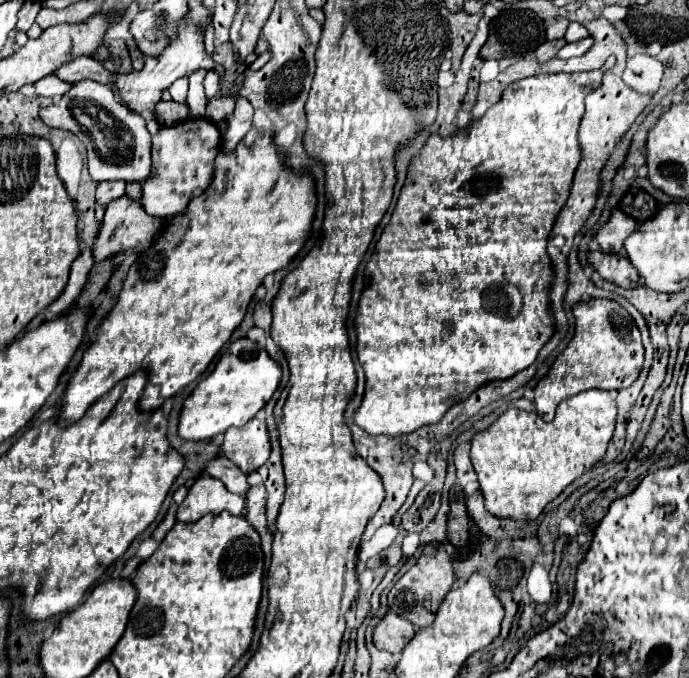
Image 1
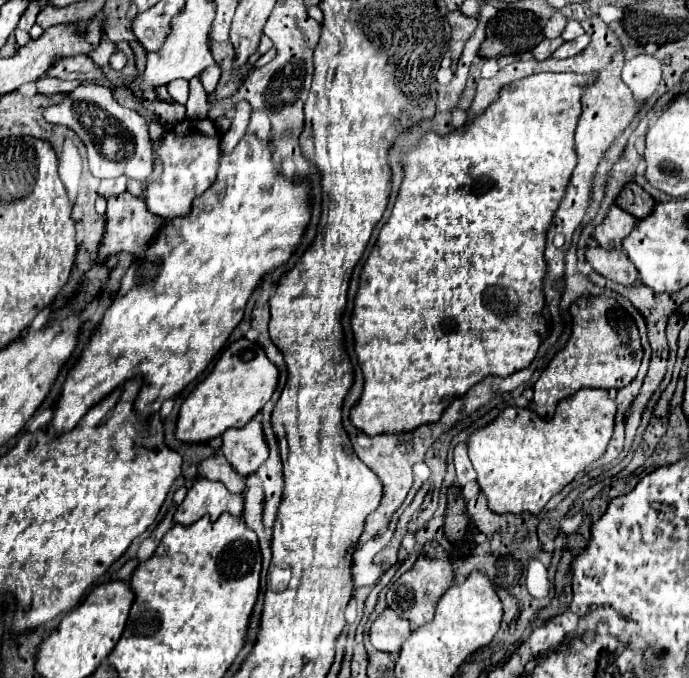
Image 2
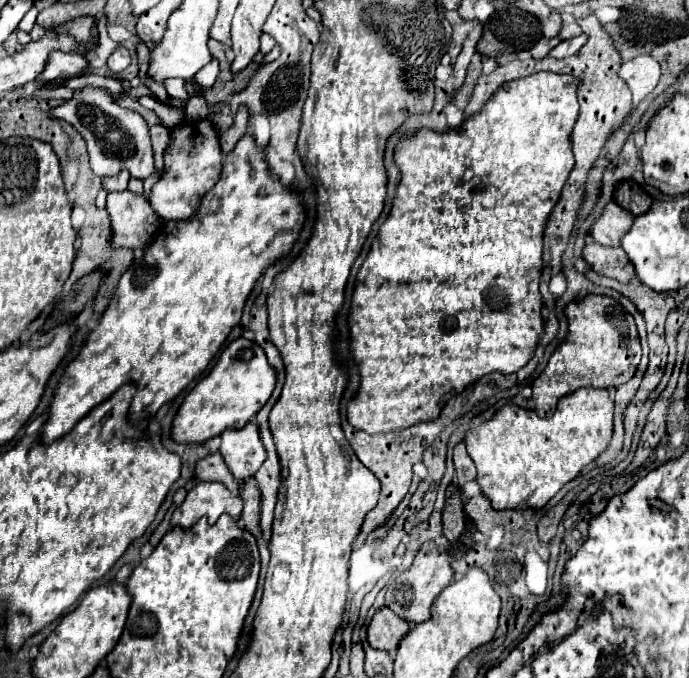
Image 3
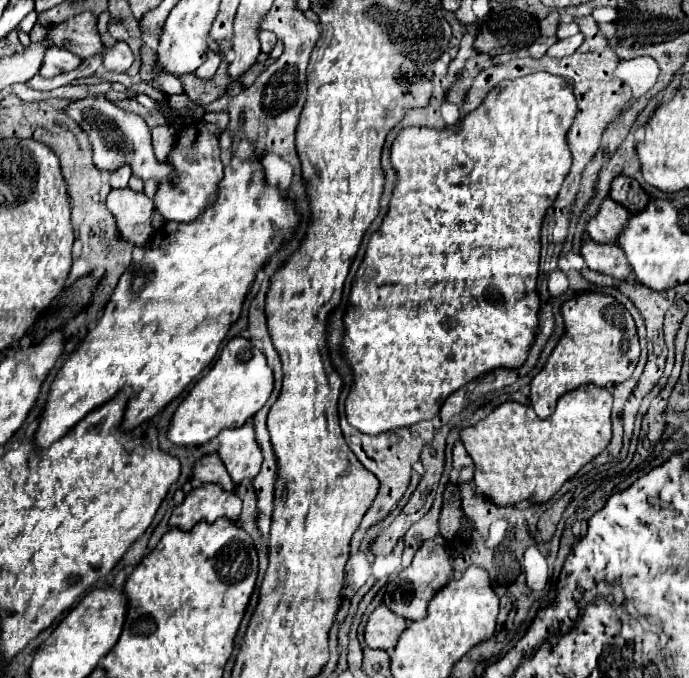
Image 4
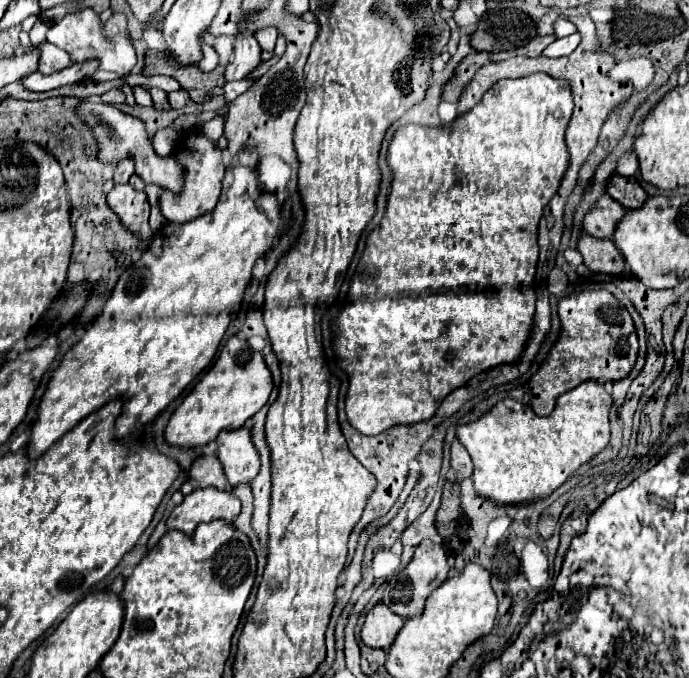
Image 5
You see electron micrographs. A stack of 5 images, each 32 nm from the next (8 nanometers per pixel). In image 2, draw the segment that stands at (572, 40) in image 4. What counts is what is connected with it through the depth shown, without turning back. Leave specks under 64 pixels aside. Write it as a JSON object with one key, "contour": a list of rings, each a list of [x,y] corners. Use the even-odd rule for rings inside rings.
{"contour":[[[582,34],[582,36],[578,36],[576,40],[570,40],[570,42],[564,42],[552,56],[554,58],[568,58],[568,56],[576,56],[576,54],[580,54],[584,48],[586,48],[586,44],[588,44],[588,40],[590,40],[590,36],[588,34]]]}

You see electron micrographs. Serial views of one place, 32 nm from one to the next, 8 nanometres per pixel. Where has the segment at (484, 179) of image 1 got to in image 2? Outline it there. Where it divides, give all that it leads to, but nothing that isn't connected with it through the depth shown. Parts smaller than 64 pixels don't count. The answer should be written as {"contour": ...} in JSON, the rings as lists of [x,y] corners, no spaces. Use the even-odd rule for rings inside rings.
{"contour":[[[540,72],[540,74],[532,74],[528,78],[510,82],[500,90],[498,98],[480,116],[466,122],[460,130],[452,130],[446,136],[438,136],[436,132],[426,132],[420,138],[416,150],[410,150],[400,158],[402,168],[404,168],[404,180],[398,190],[398,198],[396,198],[392,216],[382,226],[378,242],[374,244],[374,248],[372,248],[372,252],[360,272],[360,286],[358,286],[352,320],[350,320],[352,332],[354,332],[354,352],[356,352],[358,364],[364,374],[364,388],[362,388],[360,402],[350,410],[350,422],[358,430],[374,436],[374,434],[384,434],[384,432],[386,434],[408,432],[412,428],[418,428],[420,424],[438,422],[442,412],[452,402],[452,398],[464,396],[482,378],[486,378],[490,374],[496,374],[502,378],[510,376],[510,374],[530,366],[530,362],[534,360],[542,340],[548,336],[548,320],[544,318],[544,304],[546,302],[544,302],[544,294],[542,294],[542,278],[546,274],[546,266],[544,266],[546,230],[552,220],[552,212],[556,212],[560,200],[564,198],[564,188],[568,186],[568,180],[570,180],[572,170],[576,166],[574,128],[576,128],[576,120],[580,118],[580,108],[582,108],[580,92],[584,90],[584,84],[588,84],[588,80],[590,80],[590,76],[580,76],[580,74]],[[496,288],[510,288],[516,292],[518,308],[514,312],[506,312],[506,314],[492,312],[492,298],[496,294]]]}

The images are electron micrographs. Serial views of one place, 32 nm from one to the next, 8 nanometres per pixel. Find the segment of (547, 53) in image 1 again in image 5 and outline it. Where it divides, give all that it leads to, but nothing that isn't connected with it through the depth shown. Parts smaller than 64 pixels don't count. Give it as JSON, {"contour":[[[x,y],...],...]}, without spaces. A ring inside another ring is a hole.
{"contour":[[[536,36],[526,44],[526,54],[528,56],[540,56],[542,50],[554,40],[554,36]]]}

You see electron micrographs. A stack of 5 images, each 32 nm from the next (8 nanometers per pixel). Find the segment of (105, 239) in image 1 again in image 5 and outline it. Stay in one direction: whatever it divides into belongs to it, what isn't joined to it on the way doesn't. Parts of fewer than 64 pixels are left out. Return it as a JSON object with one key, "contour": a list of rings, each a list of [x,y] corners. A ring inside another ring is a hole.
{"contour":[[[116,184],[108,192],[108,204],[120,216],[122,224],[130,232],[138,234],[138,238],[152,236],[152,230],[148,226],[150,204],[148,204],[146,192],[134,190],[130,184]]]}

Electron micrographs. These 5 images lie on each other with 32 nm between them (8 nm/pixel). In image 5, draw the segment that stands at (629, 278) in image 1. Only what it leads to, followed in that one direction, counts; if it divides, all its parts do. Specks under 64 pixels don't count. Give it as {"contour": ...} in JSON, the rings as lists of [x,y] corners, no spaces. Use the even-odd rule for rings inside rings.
{"contour":[[[582,233],[577,250],[583,257],[584,264],[594,272],[604,272],[612,276],[626,274],[626,264],[620,252],[616,252],[616,246],[612,240],[596,239],[586,233]]]}

